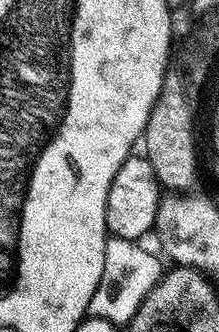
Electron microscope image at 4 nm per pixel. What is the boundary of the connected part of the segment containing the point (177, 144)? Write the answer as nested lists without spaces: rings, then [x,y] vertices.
[[[167,69],[162,80],[161,92],[153,104],[143,132],[142,147],[144,155],[152,162],[153,172],[159,185],[170,192],[188,192],[196,182],[198,162],[192,134],[192,114],[182,86],[181,73]]]

